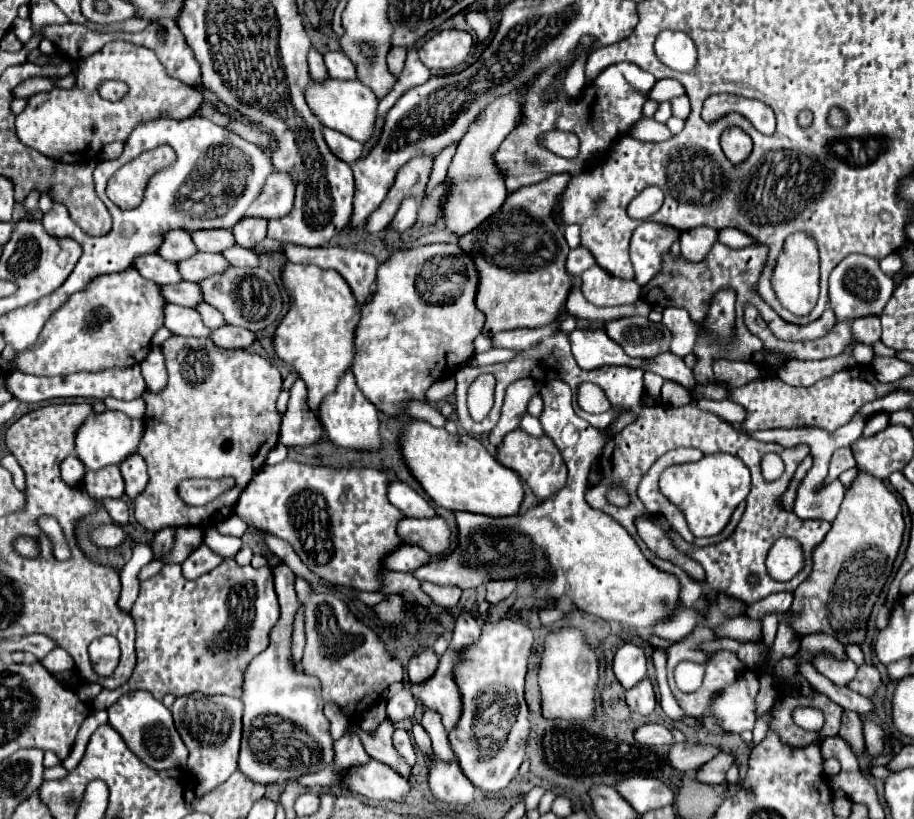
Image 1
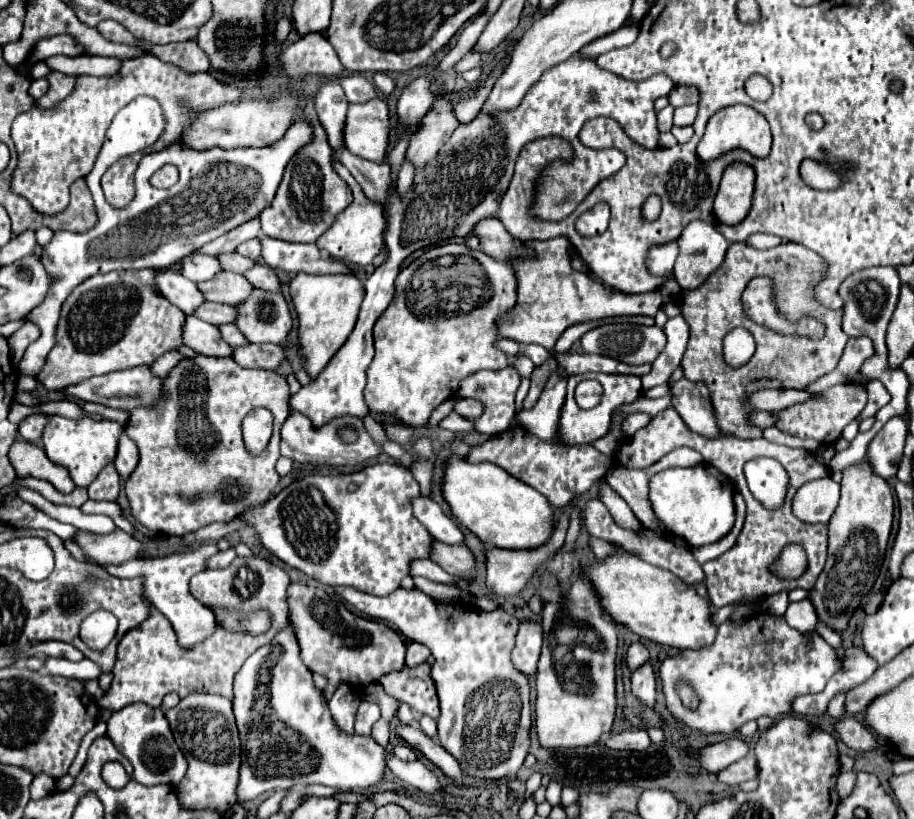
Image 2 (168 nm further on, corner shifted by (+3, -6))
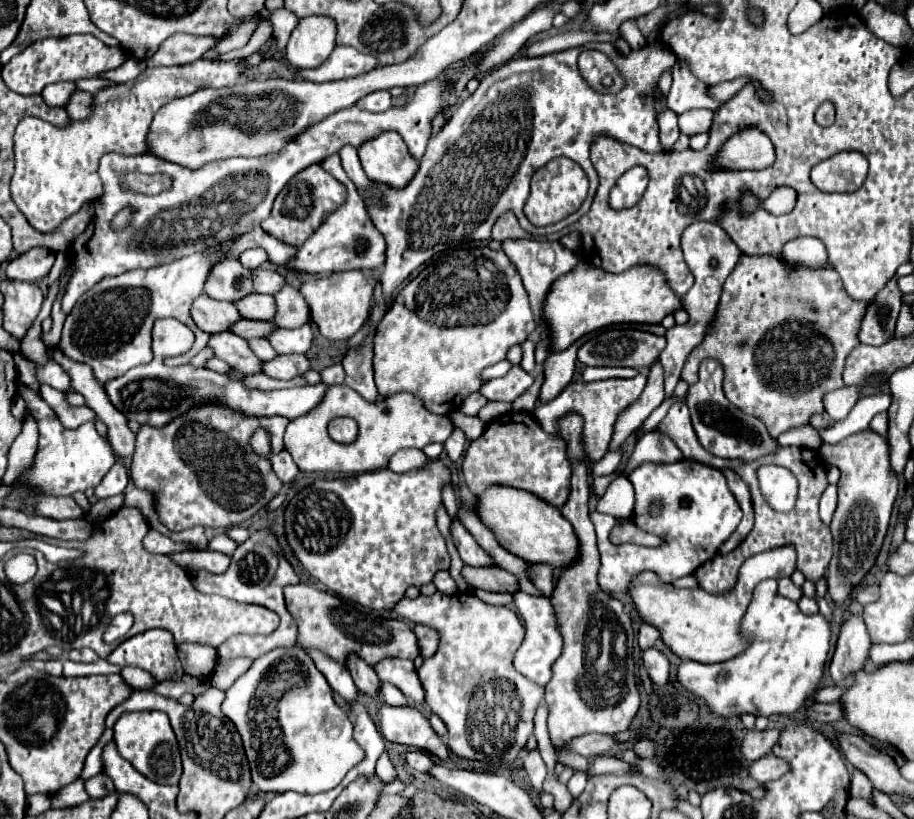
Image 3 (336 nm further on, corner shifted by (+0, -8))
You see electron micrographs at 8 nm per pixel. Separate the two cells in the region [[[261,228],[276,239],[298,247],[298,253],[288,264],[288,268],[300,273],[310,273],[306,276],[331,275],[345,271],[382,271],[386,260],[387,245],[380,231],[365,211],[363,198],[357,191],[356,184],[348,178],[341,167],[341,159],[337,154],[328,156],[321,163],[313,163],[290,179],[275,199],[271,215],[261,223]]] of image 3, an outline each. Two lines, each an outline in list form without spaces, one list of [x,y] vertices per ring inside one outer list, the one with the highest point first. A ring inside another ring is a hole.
[[[337,154],[328,156],[321,161],[322,168],[343,183],[348,195],[346,203],[333,213],[328,215],[324,223],[317,231],[304,242],[294,259],[288,264],[288,268],[300,273],[310,273],[306,276],[331,275],[345,271],[382,271],[386,260],[387,245],[380,231],[376,230],[374,223],[369,219],[365,211],[363,198],[357,191],[356,184],[348,178],[346,171],[341,167],[341,159]]]
[[[313,163],[290,179],[275,199],[271,215],[261,223],[261,228],[276,239],[300,248],[328,215],[343,206],[347,200],[347,189],[328,170],[322,168],[321,163]]]

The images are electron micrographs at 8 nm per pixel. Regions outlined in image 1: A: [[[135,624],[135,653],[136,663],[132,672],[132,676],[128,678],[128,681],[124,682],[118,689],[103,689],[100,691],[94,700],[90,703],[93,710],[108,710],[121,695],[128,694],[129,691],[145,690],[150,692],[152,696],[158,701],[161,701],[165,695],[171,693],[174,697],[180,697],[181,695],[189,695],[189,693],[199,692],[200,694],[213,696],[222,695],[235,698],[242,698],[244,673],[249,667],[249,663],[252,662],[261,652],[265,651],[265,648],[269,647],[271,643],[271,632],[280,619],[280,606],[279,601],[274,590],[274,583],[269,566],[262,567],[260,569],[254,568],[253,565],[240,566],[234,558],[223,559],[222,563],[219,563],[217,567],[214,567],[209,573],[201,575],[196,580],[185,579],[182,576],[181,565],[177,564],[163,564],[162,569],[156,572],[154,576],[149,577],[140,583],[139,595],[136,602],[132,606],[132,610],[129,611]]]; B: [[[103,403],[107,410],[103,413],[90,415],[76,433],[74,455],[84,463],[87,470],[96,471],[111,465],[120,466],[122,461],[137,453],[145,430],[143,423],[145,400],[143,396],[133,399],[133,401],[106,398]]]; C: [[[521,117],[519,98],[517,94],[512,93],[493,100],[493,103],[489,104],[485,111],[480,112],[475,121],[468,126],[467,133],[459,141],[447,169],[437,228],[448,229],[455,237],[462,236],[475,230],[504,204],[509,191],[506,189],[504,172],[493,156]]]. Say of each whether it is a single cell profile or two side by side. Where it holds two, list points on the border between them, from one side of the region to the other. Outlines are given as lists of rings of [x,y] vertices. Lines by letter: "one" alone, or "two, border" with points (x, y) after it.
A: one
B: two, border (107, 410), (118, 410), (131, 418), (142, 420)
C: one

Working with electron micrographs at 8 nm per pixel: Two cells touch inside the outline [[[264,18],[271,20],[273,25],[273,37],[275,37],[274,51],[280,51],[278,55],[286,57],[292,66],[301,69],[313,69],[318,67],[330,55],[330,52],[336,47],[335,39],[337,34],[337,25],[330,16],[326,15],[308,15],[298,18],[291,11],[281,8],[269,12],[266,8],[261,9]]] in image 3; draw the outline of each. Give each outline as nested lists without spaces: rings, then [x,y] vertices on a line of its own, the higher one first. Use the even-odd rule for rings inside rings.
[[[266,8],[261,9],[264,18],[271,20],[273,25],[273,37],[275,37],[274,51],[280,51],[278,55],[283,55],[286,44],[288,44],[289,35],[296,28],[299,18],[292,14],[291,11],[281,8],[273,12],[269,12]]]
[[[308,15],[299,18],[289,35],[283,56],[301,69],[318,67],[336,47],[337,25],[330,16]]]

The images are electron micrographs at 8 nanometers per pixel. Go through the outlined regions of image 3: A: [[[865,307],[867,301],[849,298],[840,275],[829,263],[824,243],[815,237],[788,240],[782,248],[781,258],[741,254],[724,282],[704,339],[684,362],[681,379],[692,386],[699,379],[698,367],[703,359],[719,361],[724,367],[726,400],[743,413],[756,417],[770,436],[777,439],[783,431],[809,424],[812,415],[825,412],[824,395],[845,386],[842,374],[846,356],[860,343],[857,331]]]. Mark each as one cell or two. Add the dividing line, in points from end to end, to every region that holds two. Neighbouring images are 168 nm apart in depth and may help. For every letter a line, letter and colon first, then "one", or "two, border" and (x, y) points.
A: two, border (781, 258), (783, 257), (789, 262), (799, 262), (809, 266), (821, 266), (828, 263)

